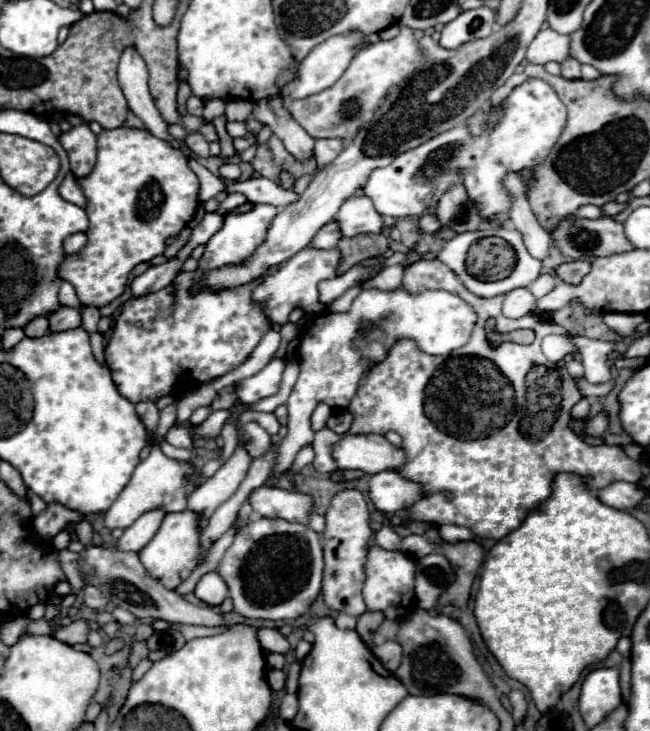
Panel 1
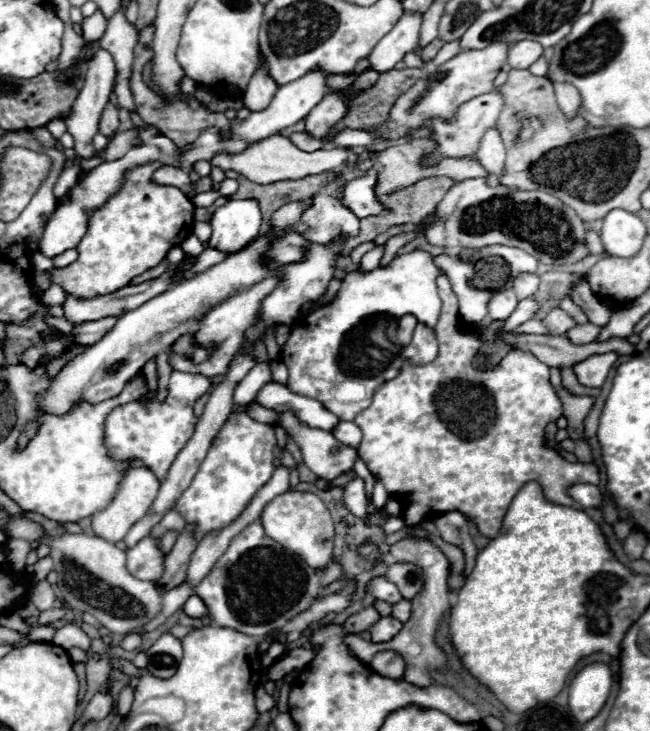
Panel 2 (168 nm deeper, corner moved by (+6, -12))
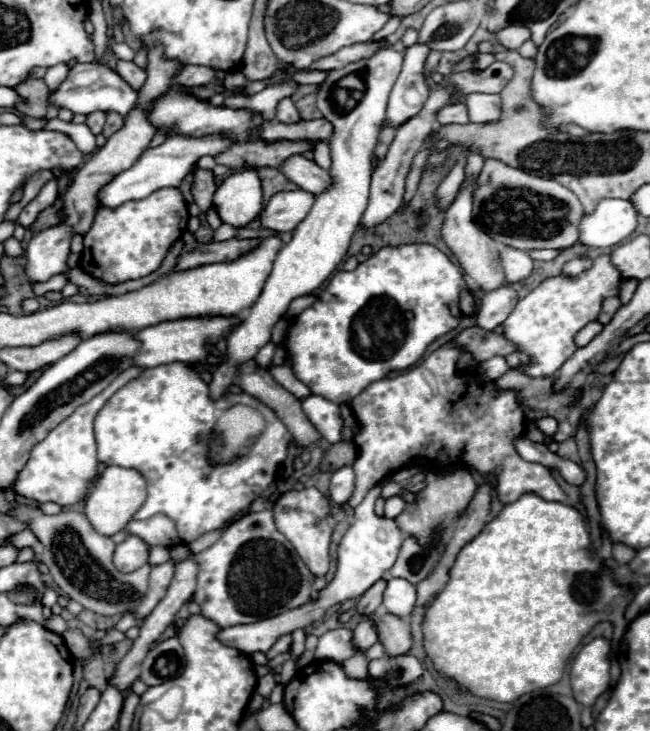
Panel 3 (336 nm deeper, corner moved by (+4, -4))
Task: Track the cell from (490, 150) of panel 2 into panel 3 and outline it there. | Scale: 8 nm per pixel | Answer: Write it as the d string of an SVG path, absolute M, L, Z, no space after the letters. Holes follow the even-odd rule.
M470 94L466 98L466 106L470 122L474 124L490 124L490 120L498 120L502 114L498 94Z

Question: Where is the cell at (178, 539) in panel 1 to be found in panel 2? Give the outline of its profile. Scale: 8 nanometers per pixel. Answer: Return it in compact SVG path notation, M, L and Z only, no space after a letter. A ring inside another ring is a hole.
M142 538L136 546L126 550L126 568L140 580L156 582L156 576L160 576L160 560L164 560L164 554L154 538Z

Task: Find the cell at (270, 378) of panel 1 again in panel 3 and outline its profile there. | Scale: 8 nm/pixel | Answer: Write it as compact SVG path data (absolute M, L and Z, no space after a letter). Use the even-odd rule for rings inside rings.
M310 394L302 400L304 414L308 420L320 430L320 434L328 442L340 442L342 440L342 416L340 416L340 406L326 400L324 396Z

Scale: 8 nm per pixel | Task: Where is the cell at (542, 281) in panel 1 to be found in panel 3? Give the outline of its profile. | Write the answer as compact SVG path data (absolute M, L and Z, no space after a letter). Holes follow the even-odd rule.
M506 248L506 250L510 250L502 254L502 266L506 272L506 280L508 282L526 280L534 270L534 260L528 256L528 252L522 252L516 248Z

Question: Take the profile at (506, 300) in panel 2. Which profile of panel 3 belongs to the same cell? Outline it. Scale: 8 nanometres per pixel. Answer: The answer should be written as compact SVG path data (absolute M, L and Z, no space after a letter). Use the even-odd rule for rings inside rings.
M474 182L464 192L460 192L458 198L452 202L452 206L444 212L444 222L442 222L440 234L442 234L442 240L446 242L446 246L458 258L458 262L464 270L464 278L470 284L470 288L476 286L482 292L492 292L494 288L506 286L506 276L502 276L502 264L500 264L500 254L502 254L504 246L494 242L486 232L482 232L472 222L472 190L474 190Z

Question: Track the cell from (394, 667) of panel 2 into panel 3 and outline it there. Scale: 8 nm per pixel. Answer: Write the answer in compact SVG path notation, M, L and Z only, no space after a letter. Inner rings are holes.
M372 614L368 616L376 622L378 638L386 650L386 656L402 656L410 650L410 624L394 614Z

